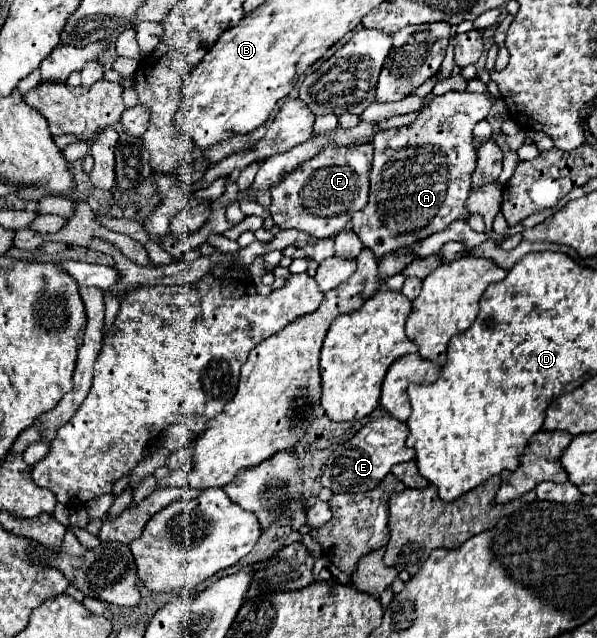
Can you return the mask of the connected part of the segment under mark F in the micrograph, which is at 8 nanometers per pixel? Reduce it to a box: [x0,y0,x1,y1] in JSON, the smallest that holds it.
[269,142,373,238]

